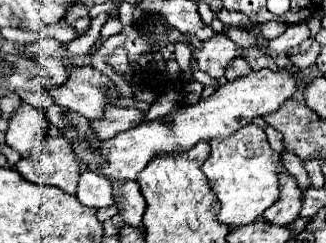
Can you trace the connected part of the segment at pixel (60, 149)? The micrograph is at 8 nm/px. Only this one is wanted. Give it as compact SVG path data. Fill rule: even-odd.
M46 136L40 150L32 150L18 160L16 170L30 182L50 184L76 194L80 162L74 158L72 144L62 136Z

